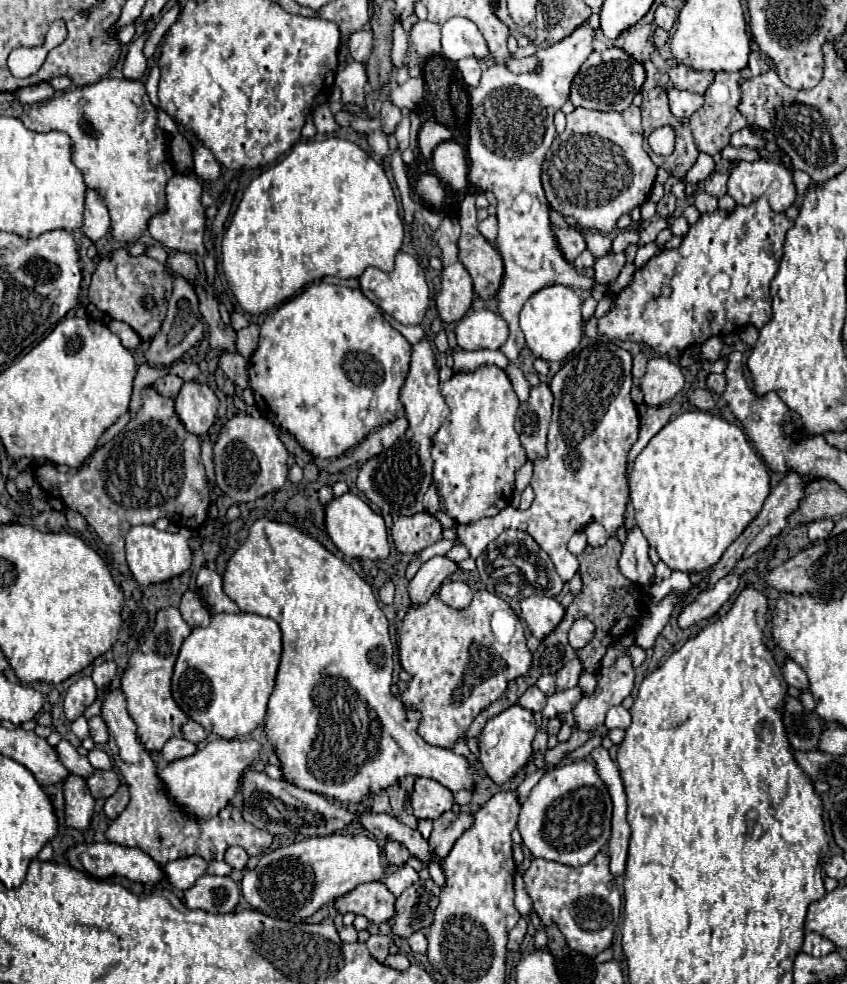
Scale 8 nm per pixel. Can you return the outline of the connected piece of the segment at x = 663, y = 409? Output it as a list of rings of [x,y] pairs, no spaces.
[[[678,403],[670,406],[658,406],[658,408],[648,406],[646,416],[644,416],[642,422],[640,422],[640,436],[638,436],[638,442],[636,442],[636,444],[630,448],[630,452],[628,452],[628,468],[630,468],[632,462],[636,460],[636,456],[646,448],[646,444],[650,442],[650,438],[652,438],[654,434],[658,434],[658,432],[666,426],[666,422],[670,420],[670,416],[678,413],[681,408],[682,405]]]

